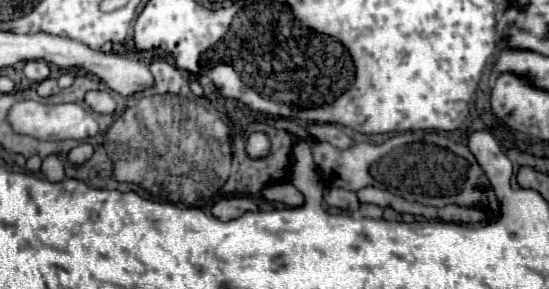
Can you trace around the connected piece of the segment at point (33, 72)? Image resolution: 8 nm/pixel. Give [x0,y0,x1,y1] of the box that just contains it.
[23,60,49,82]

